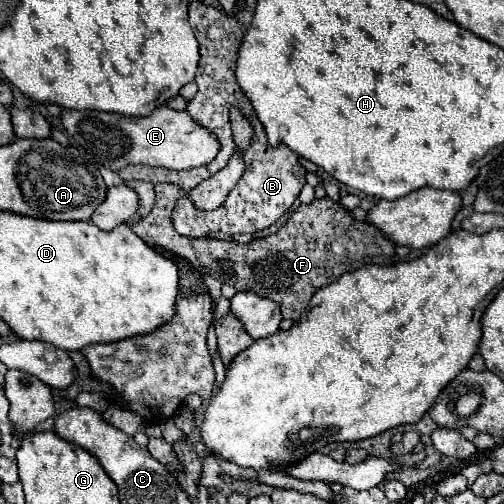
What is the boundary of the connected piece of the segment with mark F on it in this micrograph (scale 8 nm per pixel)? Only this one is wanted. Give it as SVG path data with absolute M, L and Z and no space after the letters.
M156 184L154 210L132 230L146 244L160 246L186 258L200 274L208 274L222 284L234 286L236 290L250 290L278 302L282 316L294 322L308 308L308 302L318 288L328 286L342 274L368 264L392 264L396 254L396 244L386 238L384 232L366 220L356 220L340 202L332 202L330 198L314 200L308 206L302 204L276 234L258 238L250 244L234 244L228 240L192 240L178 234L172 226L170 214L176 208L180 194L182 190L176 184Z

